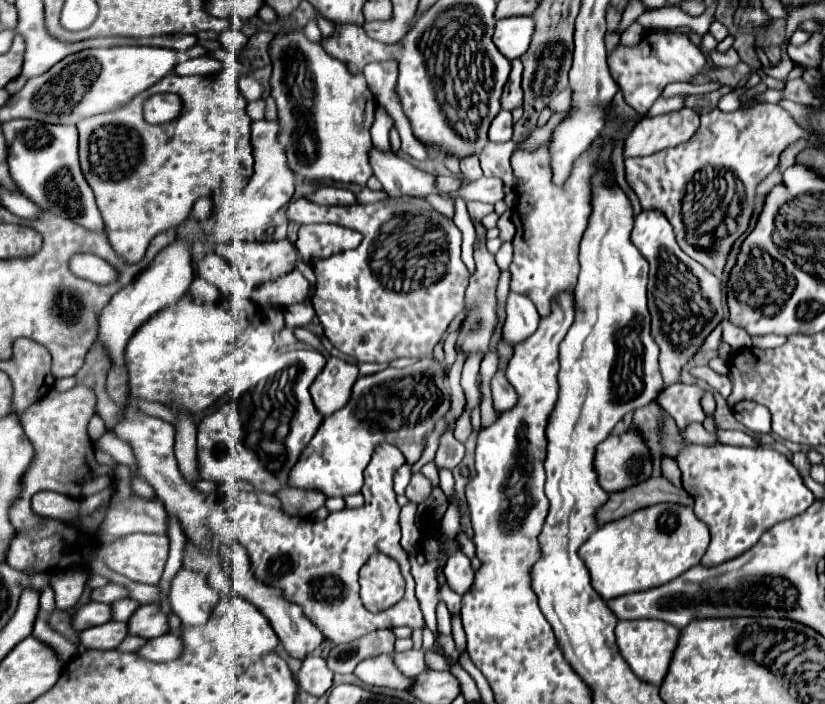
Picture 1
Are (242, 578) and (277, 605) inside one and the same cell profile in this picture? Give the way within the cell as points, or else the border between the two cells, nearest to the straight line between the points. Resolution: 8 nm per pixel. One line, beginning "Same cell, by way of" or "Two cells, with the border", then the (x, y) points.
Same cell, by way of (260, 591)

